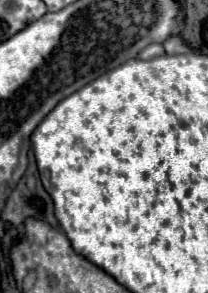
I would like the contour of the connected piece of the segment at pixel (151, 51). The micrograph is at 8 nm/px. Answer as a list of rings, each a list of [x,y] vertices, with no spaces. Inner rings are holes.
[[[152,44],[152,46],[146,46],[146,48],[138,54],[138,58],[142,58],[142,60],[150,60],[150,58],[164,56],[164,54],[166,54],[166,50],[164,50],[162,44]]]

